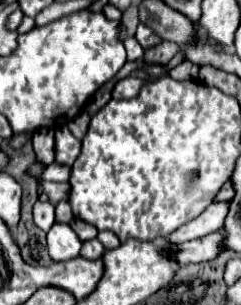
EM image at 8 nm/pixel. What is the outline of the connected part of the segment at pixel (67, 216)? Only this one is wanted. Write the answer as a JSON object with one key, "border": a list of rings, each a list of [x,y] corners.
{"border":[[[61,201],[55,205],[55,219],[56,222],[70,223],[74,216],[71,211],[71,207],[67,201]]]}

